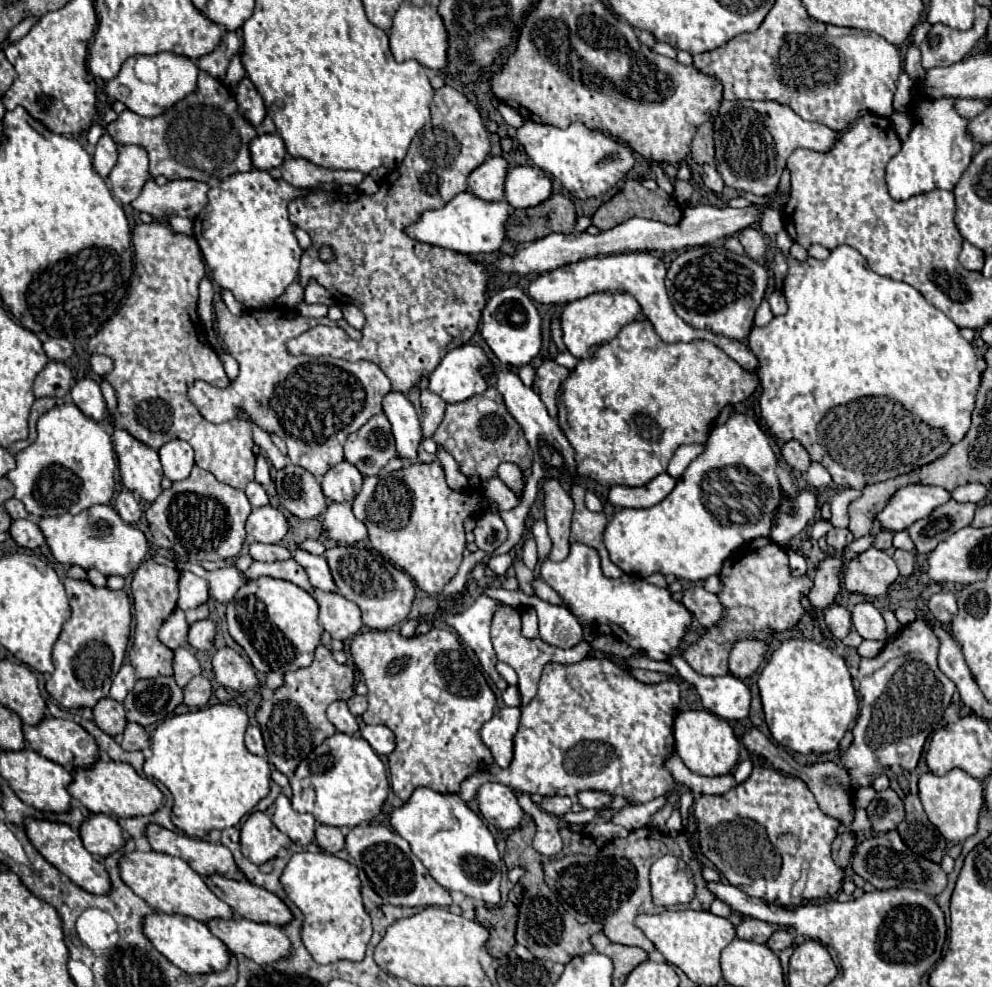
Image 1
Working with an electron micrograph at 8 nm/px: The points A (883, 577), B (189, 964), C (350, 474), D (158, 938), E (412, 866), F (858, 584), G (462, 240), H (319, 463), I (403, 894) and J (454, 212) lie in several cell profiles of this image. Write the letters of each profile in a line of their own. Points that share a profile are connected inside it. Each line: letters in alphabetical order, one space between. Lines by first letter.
A F
B D
C
E I
G J
H

